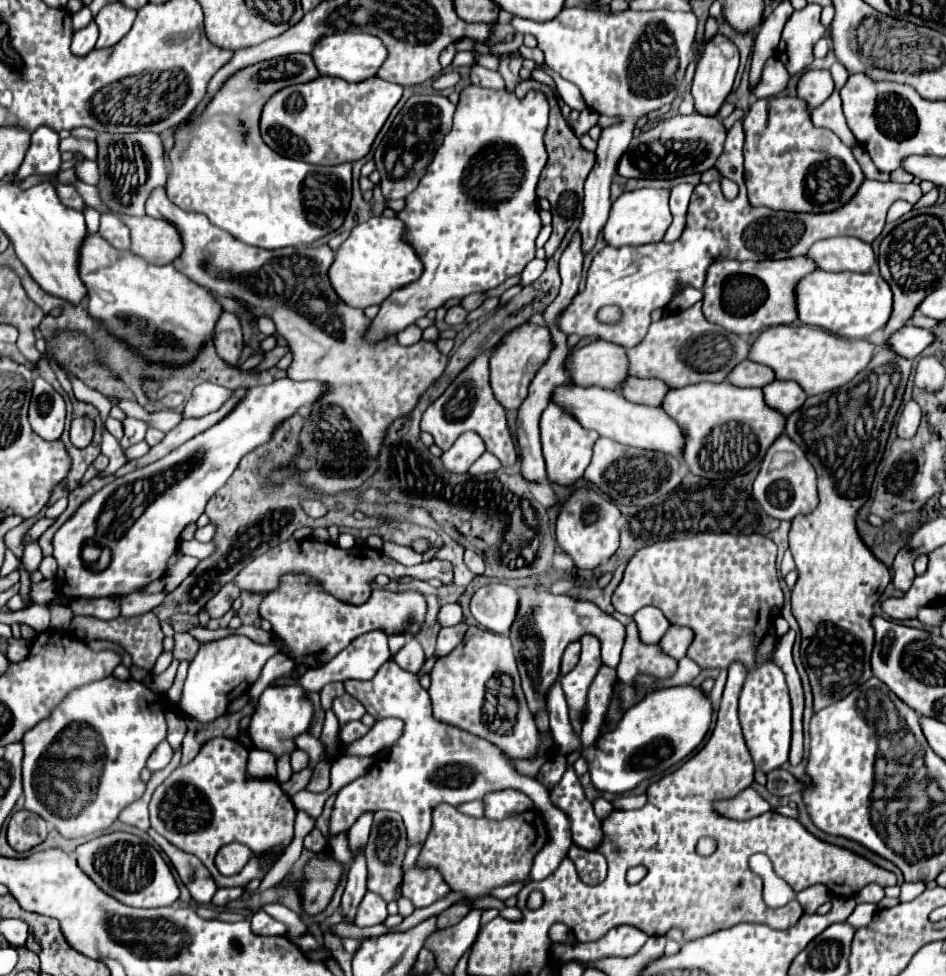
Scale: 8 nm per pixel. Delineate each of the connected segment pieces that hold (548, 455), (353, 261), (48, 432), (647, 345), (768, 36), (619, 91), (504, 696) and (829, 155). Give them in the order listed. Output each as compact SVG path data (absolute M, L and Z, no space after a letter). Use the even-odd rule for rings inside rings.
M550 402L540 420L540 434L542 434L542 452L546 460L548 480L560 486L576 484L584 476L584 470L590 464L592 446L598 440L598 432L584 430L570 414L566 414L560 406Z
M372 216L368 222L356 224L348 240L334 252L330 266L330 282L338 298L354 308L382 304L394 290L420 278L424 266L414 250L402 240L404 226L398 218Z
M40 376L34 380L28 420L32 430L44 440L58 440L64 432L66 420L64 398Z
M702 302L688 310L668 314L658 322L650 324L644 340L626 350L628 356L628 376L636 378L658 378L670 388L682 388L686 384L696 384L702 380L724 382L734 364L748 356L750 344L738 334L732 334L712 322L702 314Z
M782 2L778 8L774 8L774 12L766 18L766 22L762 24L756 42L754 42L754 52L752 52L752 68L750 68L750 92L754 90L754 84L758 84L758 80L762 78L762 68L766 64L768 58L774 56L778 42L780 42L780 34L782 28L786 24L786 20L790 18L790 14L794 12L790 2Z
M564 8L554 20L544 24L512 16L510 26L516 32L536 36L538 48L546 56L544 64L564 80L576 84L588 108L599 115L620 118L618 124L602 130L596 148L596 164L584 184L584 214L578 232L586 256L594 248L602 224L608 220L612 206L610 184L618 160L632 140L636 122L648 112L670 104L678 94L680 80L690 62L690 46L696 36L696 16L692 12L672 10L626 10L620 14L604 14L598 10Z
M472 626L468 628L464 642L454 652L450 652L446 658L436 660L430 678L432 684L428 688L428 694L432 698L434 716L440 722L466 728L466 732L498 744L508 756L518 760L522 760L522 756L530 756L530 752L538 748L540 734L530 710L526 710L526 699L522 694L510 638ZM488 680L490 692L486 692ZM514 696L516 706L512 704Z
M774 96L766 100L756 100L744 118L744 134L744 180L752 206L792 212L830 212L844 206L856 194L864 180L864 174L852 150L844 146L834 132L826 128L816 128L810 120L808 104L798 96Z

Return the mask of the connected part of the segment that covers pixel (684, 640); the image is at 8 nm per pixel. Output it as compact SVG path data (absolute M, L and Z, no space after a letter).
M670 626L668 632L662 636L662 640L658 642L660 650L664 654L668 654L674 660L680 660L686 656L686 650L692 642L692 630L690 628L682 628L682 626Z

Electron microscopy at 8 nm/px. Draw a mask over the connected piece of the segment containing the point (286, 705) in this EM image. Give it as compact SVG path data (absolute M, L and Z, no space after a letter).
M300 684L268 688L260 696L260 706L250 720L252 744L258 748L264 748L264 750L270 750L278 758L278 754L294 750L294 742L292 742L294 736L308 730L312 716L314 716L313 705L305 695L305 690L300 688Z

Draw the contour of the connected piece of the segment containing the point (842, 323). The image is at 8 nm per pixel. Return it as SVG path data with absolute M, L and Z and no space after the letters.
M816 270L814 274L804 276L794 290L798 320L842 338L868 338L888 322L892 312L892 290L880 274Z

